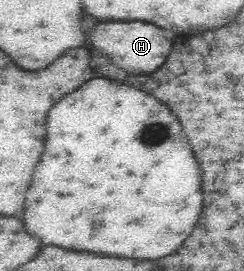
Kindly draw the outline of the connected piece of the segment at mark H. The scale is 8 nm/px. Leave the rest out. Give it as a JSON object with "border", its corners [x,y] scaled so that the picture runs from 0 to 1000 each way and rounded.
{"border":[[[439,81],[398,89],[381,118],[365,125],[365,148],[381,177],[398,177],[422,207],[447,207],[463,236],[480,236],[496,258],[529,273],[611,273],[643,258],[701,192],[709,170],[709,118],[660,111],[602,81]]]}

